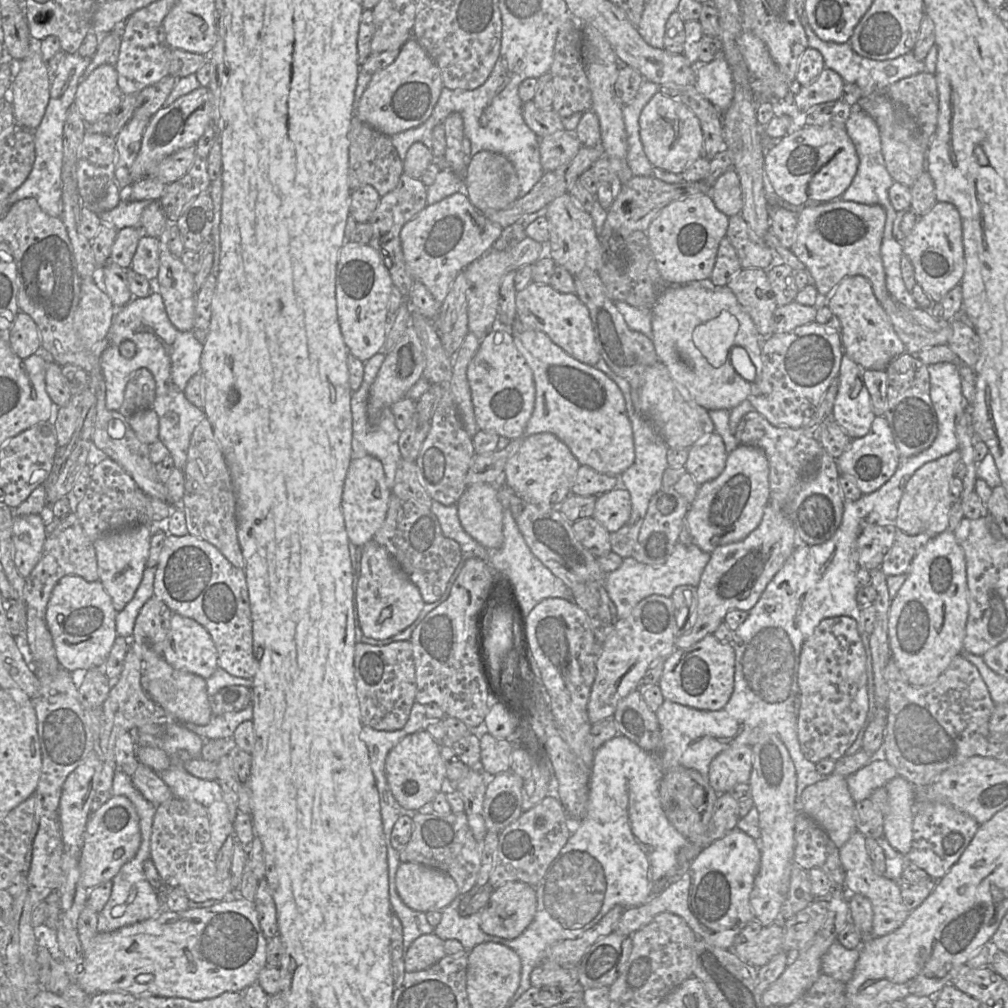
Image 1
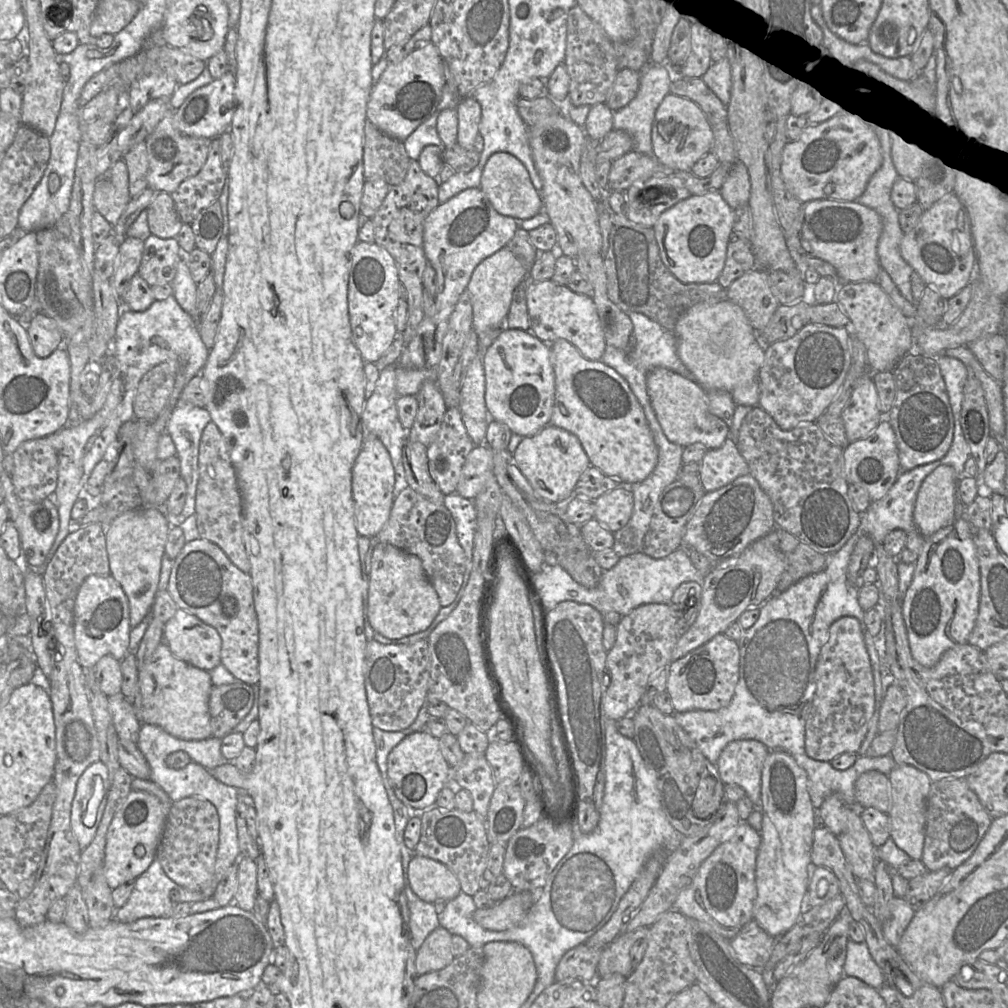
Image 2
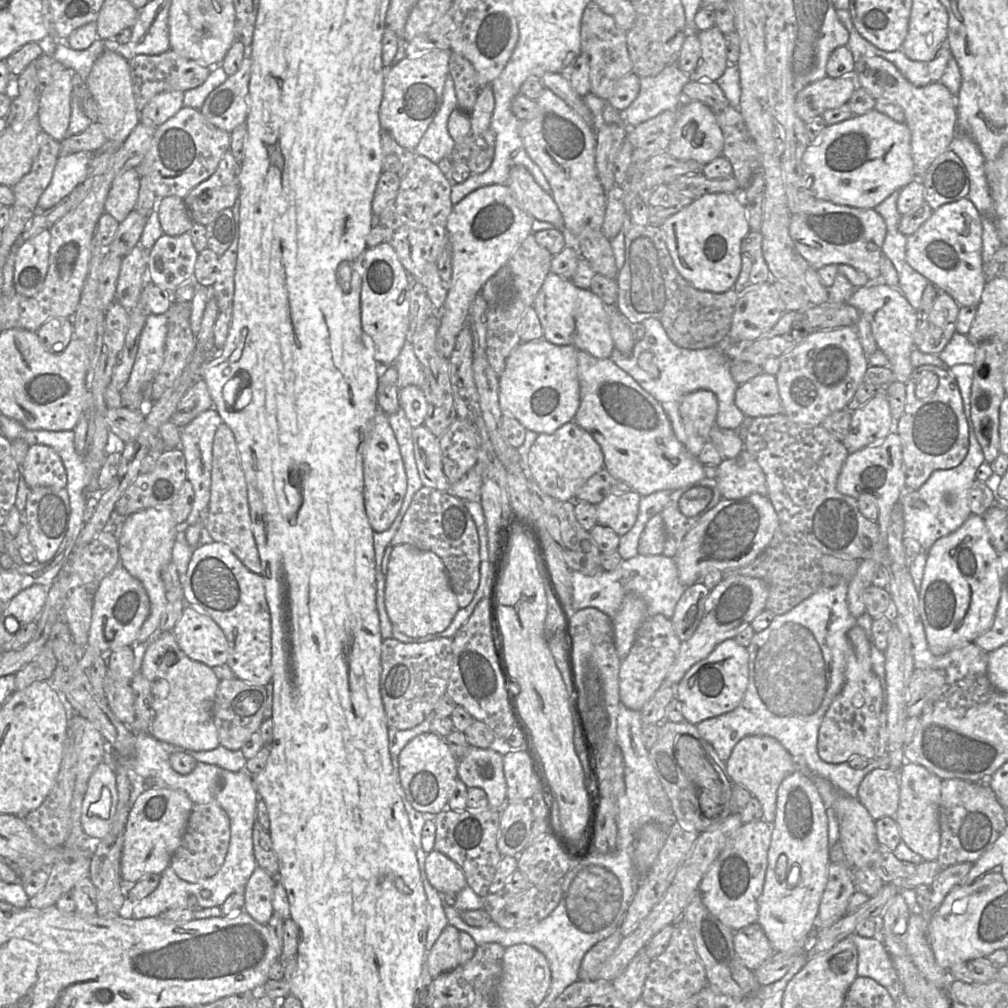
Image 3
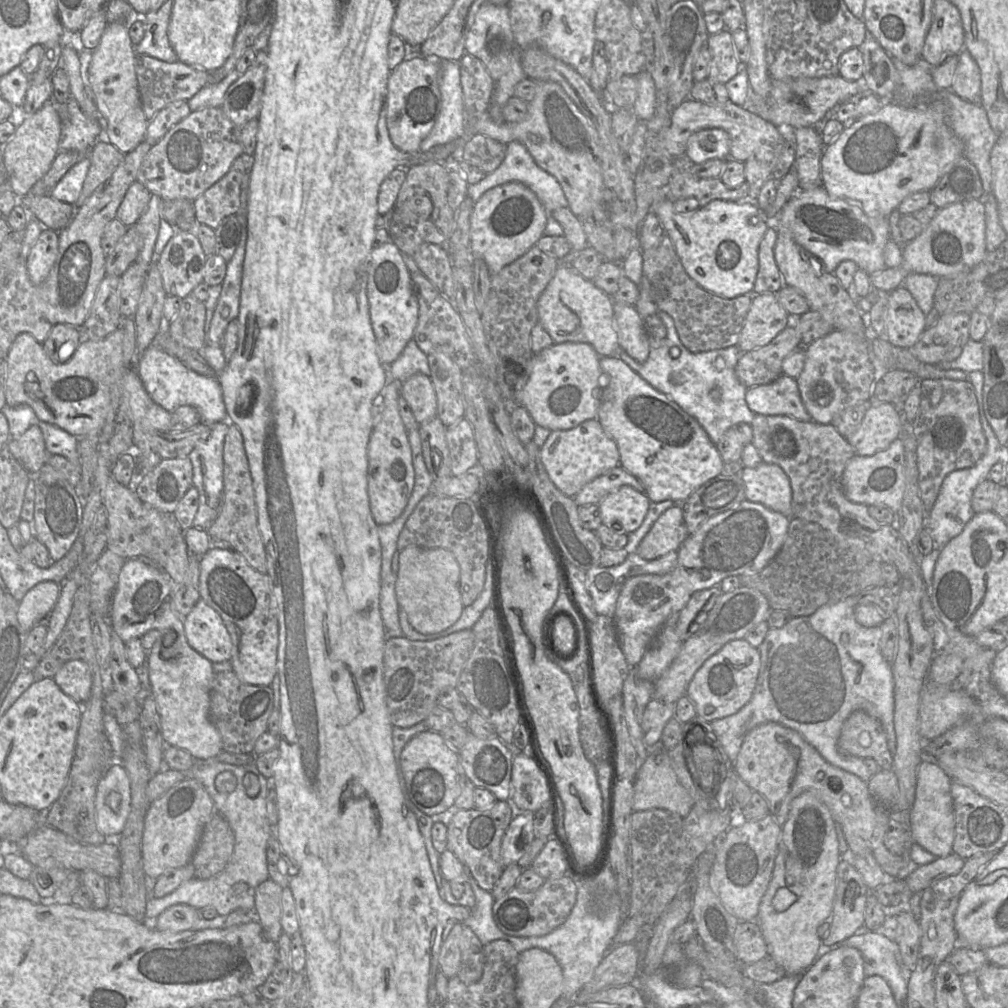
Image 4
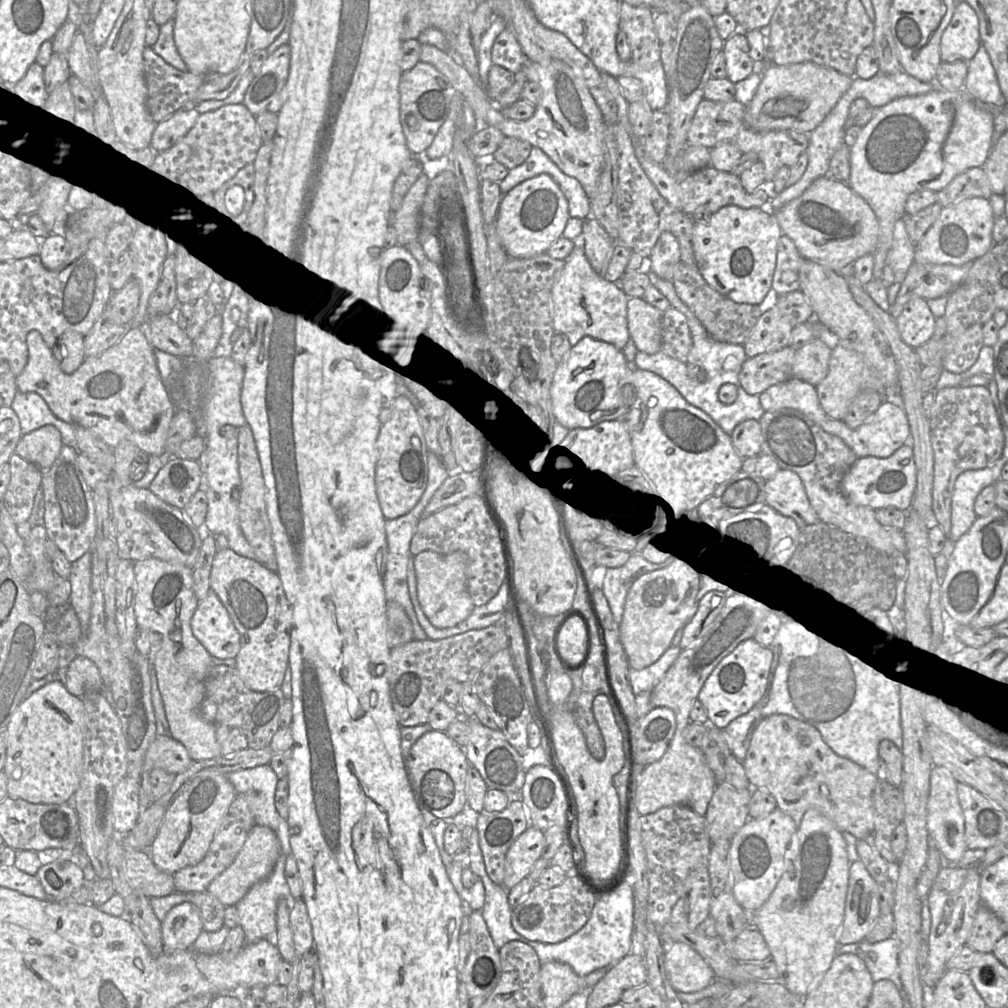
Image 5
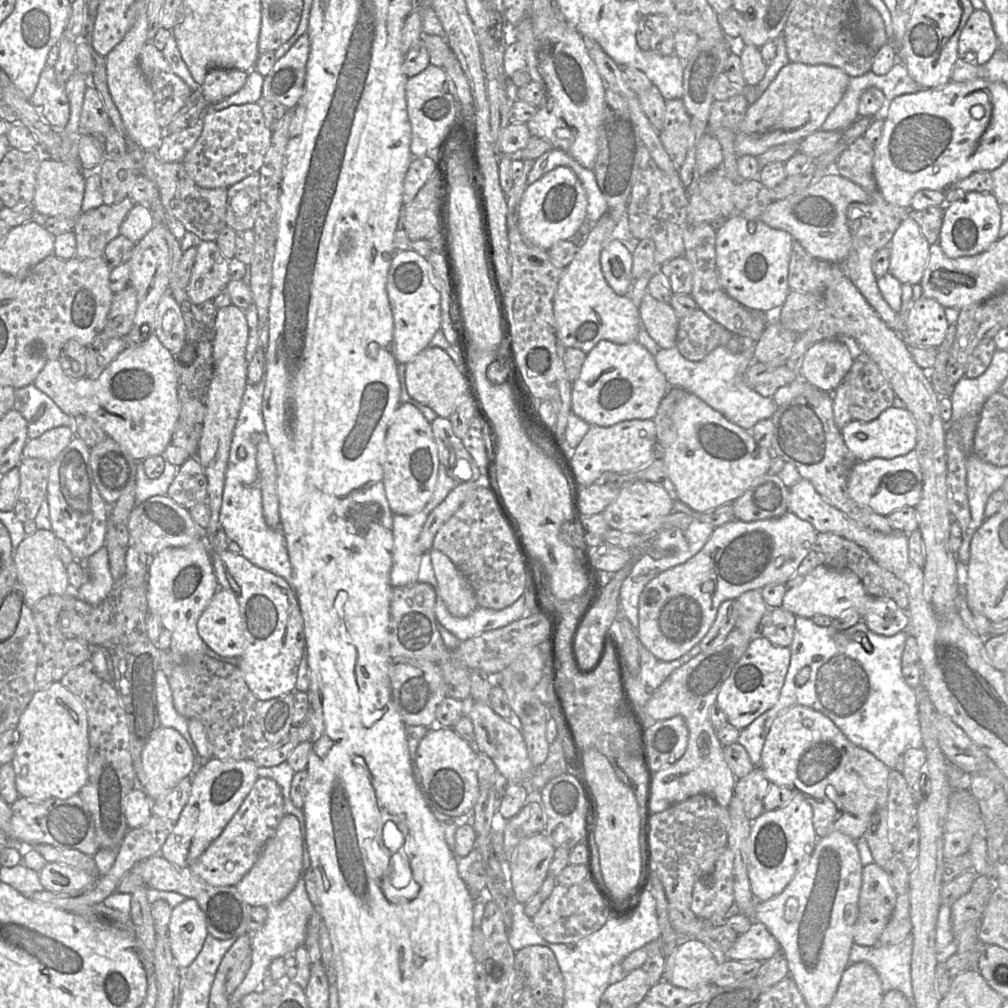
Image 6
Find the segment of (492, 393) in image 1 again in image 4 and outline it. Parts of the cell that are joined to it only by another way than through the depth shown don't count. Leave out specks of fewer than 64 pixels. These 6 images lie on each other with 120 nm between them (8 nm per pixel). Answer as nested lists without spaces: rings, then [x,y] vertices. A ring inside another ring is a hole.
[[[579,342],[556,343],[534,353],[519,405],[527,410],[536,426],[551,431],[568,430],[595,419],[601,405],[601,390],[609,383],[609,376],[600,367],[600,358],[592,346]]]

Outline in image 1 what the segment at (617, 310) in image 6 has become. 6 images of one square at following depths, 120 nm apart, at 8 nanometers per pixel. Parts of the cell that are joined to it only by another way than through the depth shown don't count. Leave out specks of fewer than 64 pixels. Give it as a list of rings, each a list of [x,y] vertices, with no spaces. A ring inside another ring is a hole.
[[[532,282],[517,292],[515,303],[517,319],[525,329],[543,332],[554,344],[581,363],[594,366],[601,358],[589,310],[575,293],[561,293],[549,284]]]

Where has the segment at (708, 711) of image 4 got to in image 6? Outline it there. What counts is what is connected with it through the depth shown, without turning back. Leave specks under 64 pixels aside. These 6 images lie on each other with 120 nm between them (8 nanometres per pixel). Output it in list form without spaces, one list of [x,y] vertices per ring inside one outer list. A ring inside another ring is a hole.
[[[758,633],[723,683],[716,704],[727,716],[728,723],[739,730],[772,708],[779,700],[791,660],[789,647],[772,644]]]

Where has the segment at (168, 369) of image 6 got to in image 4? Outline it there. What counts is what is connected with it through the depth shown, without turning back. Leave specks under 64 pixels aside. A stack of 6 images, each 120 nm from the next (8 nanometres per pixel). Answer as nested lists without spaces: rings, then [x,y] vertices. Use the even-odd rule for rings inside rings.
[[[117,329],[105,338],[80,342],[67,362],[56,364],[47,356],[43,345],[31,334],[24,332],[17,335],[7,353],[6,405],[27,404],[41,421],[54,424],[75,437],[98,435],[108,415],[117,413],[127,414],[131,420],[131,430],[134,424],[160,432],[169,432],[172,412],[155,403],[147,393],[138,375],[137,363],[134,363],[132,358],[129,360],[124,358],[123,338],[123,332]]]

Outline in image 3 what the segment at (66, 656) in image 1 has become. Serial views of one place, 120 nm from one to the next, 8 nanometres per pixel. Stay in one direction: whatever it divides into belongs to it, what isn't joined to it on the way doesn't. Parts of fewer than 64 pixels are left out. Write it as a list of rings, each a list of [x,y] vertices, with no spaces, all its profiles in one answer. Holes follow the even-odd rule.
[[[119,564],[112,572],[103,578],[95,593],[89,636],[84,649],[88,647],[95,648],[102,654],[108,654],[124,646],[132,646],[149,613],[150,601],[144,586]]]

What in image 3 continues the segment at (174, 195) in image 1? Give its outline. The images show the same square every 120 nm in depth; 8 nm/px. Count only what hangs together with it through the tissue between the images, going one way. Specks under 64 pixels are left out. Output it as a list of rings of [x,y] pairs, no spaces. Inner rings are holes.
[[[230,151],[223,154],[216,171],[205,181],[193,188],[183,199],[192,222],[207,225],[221,210],[232,208],[239,198],[241,164]]]

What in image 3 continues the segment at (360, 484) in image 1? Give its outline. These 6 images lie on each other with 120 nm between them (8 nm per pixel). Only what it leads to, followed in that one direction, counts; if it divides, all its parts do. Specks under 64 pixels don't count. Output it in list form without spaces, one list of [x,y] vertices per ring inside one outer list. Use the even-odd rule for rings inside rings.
[[[377,409],[375,418],[369,423],[369,434],[363,448],[363,501],[369,524],[374,532],[390,527],[401,507],[407,490],[407,476],[388,415]]]

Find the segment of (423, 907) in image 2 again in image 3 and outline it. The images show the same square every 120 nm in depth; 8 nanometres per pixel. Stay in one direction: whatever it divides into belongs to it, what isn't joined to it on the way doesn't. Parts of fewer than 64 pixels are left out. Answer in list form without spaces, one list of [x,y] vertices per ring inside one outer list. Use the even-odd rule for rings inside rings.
[[[416,848],[417,859],[421,871],[422,882],[427,896],[427,947],[433,946],[443,929],[448,925],[441,900],[441,893],[433,888],[428,882],[425,871],[425,858],[427,853],[422,848]]]

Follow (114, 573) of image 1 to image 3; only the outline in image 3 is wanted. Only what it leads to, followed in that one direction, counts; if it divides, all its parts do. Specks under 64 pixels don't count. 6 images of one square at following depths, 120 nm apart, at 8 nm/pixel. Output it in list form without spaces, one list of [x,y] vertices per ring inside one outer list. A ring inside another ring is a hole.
[[[153,507],[126,516],[121,521],[117,537],[120,565],[144,586],[150,601],[150,613],[143,623],[134,643],[150,643],[160,635],[159,624],[167,599],[162,569],[171,562],[178,524],[172,518],[170,507]]]

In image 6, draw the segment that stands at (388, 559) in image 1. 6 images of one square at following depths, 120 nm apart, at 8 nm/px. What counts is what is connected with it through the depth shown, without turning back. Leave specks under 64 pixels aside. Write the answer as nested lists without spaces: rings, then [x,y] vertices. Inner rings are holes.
[[[431,549],[429,553],[437,581],[438,598],[445,603],[452,616],[469,616],[478,607],[478,603],[467,577],[441,551]]]

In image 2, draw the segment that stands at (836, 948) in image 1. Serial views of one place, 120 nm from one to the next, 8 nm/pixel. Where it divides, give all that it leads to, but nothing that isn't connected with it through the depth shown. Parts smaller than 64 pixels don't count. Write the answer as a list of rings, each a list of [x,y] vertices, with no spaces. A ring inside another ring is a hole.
[[[848,941],[843,972],[845,976],[856,977],[875,989],[886,984],[885,976],[871,956],[865,941]]]

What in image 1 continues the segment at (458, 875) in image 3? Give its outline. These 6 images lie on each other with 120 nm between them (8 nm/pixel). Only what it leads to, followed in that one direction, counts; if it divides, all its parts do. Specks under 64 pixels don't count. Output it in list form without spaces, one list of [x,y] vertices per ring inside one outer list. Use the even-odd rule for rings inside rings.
[[[414,862],[399,865],[395,887],[407,907],[423,913],[441,911],[459,894],[457,884],[449,874]]]

